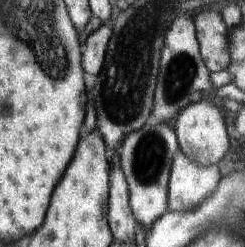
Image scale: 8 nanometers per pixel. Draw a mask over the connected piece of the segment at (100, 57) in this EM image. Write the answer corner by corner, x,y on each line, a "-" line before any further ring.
102,24
95,32
92,32
85,40
82,49
82,67
89,76
98,74
103,66
104,56
112,37
111,24

